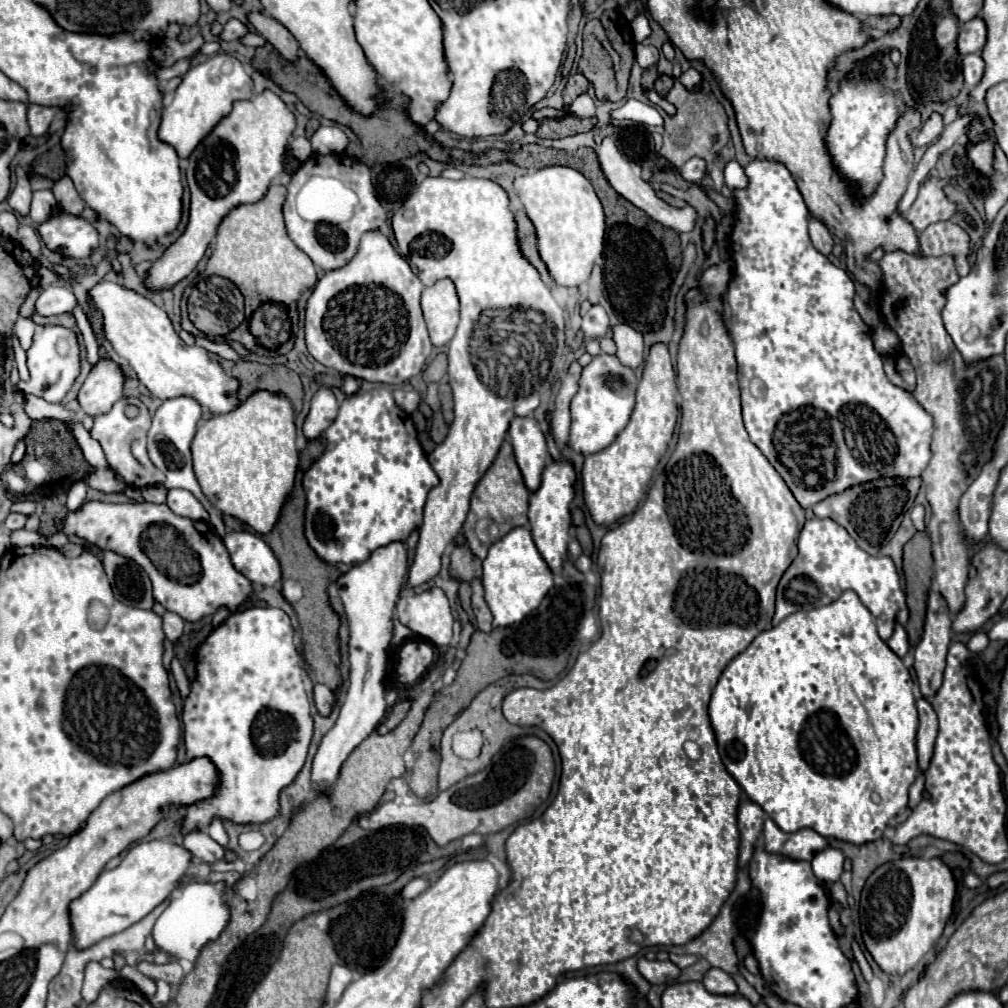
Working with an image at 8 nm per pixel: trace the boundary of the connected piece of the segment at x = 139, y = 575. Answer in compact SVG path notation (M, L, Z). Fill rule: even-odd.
M105 551L103 553L103 567L109 577L109 583L113 587L115 597L137 609L151 609L153 607L153 593L151 593L151 581L149 577L141 571L139 565L133 561L113 553Z

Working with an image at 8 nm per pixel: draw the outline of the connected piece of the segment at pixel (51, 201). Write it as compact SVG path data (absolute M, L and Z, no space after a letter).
M33 191L33 199L31 199L31 219L35 223L43 223L49 219L49 215L55 209L55 197L51 191Z

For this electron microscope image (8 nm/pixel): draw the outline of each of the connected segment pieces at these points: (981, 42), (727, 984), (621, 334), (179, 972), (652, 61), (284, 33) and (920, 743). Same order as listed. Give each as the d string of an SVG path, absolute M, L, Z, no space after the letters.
M977 15L975 19L963 23L959 31L959 53L961 55L979 53L985 47L985 41L987 41L987 25L983 17Z
M709 969L705 975L705 989L709 993L717 993L717 995L733 995L737 993L737 985L733 981L733 977L721 969Z
M621 323L613 329L613 339L617 343L617 359L629 369L637 369L643 363L643 335Z
M141 961L141 963L137 963L137 971L141 971L143 975L147 975L151 979L163 979L169 985L179 985L179 981L183 979L183 969L179 963L153 965L149 961Z
M637 43L637 45L635 45L635 55L637 55L637 63L639 63L643 69L649 69L649 67L657 65L657 61L659 61L659 49L653 47L653 45Z
M251 11L247 15L247 19L255 27L255 31L259 35L263 35L285 59L293 61L297 57L299 43L279 21L275 21L273 17L269 17L269 15L261 13L261 11Z
M919 697L917 699L917 711L919 711L919 729L917 729L917 753L919 753L919 767L925 771L931 755L933 755L933 747L935 747L935 737L937 737L937 717L935 717L935 709L933 705L925 699Z

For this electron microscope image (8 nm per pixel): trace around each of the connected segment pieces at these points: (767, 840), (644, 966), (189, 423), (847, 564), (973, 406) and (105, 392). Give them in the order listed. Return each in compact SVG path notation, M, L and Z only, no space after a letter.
M765 819L763 827L763 849L795 861L811 861L813 855L827 847L827 839L813 829L799 829L795 833L785 833L777 827L773 819Z
M639 957L637 969L653 985L669 983L669 981L675 981L679 977L679 967L673 965L671 961L657 961L657 959L647 961L645 957Z
M175 397L175 399L163 401L161 407L159 407L159 409L155 411L155 415L153 415L153 425L151 425L149 433L147 433L147 449L149 449L149 459L153 461L153 465L155 465L159 471L163 471L165 477L167 477L165 487L167 487L167 489L171 489L171 487L181 487L181 489L191 491L209 512L210 524L223 540L226 531L222 514L209 503L201 489L199 489L199 483L197 483L195 473L193 473L193 463L191 463L191 449L189 449L189 447L191 447L191 441L193 441L193 437L195 437L199 417L201 417L201 407L199 407L199 403L197 403L195 399L191 399L191 397Z
M809 519L799 537L799 555L783 573L777 587L777 605L773 625L779 625L785 617L797 611L809 611L815 607L837 601L845 591L855 591L863 605L875 617L879 637L887 641L895 627L895 615L905 605L905 593L901 591L899 575L889 557L871 557L865 553L853 537L831 519Z
M893 251L885 253L879 265L887 285L881 301L883 317L899 335L901 351L915 369L917 385L913 395L933 417L933 457L921 475L933 509L927 527L933 549L933 587L945 597L950 613L957 615L965 605L965 585L969 577L969 549L963 543L957 503L967 485L981 473L983 463L991 459L995 437L1003 427L1007 413L1007 365L1001 355L965 365L947 335L941 319L945 305L941 291L959 279L953 257L915 257Z
M99 357L79 389L79 403L91 417L107 413L123 397L125 375L111 357Z

